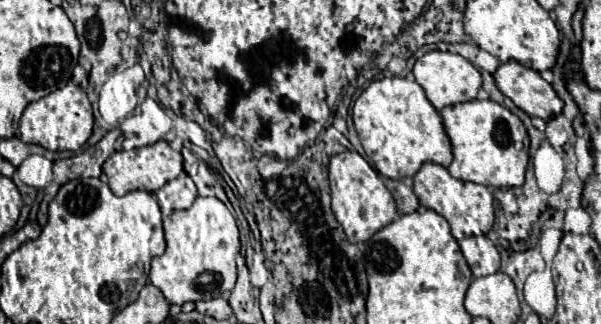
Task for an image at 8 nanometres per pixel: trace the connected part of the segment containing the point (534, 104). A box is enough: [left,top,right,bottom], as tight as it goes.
[493,62,563,120]

